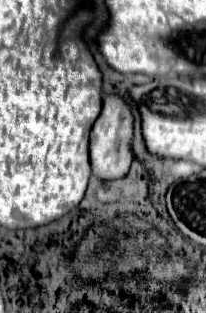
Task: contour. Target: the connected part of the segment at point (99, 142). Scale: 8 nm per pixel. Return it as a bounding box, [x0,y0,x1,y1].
[90,95,134,183]

